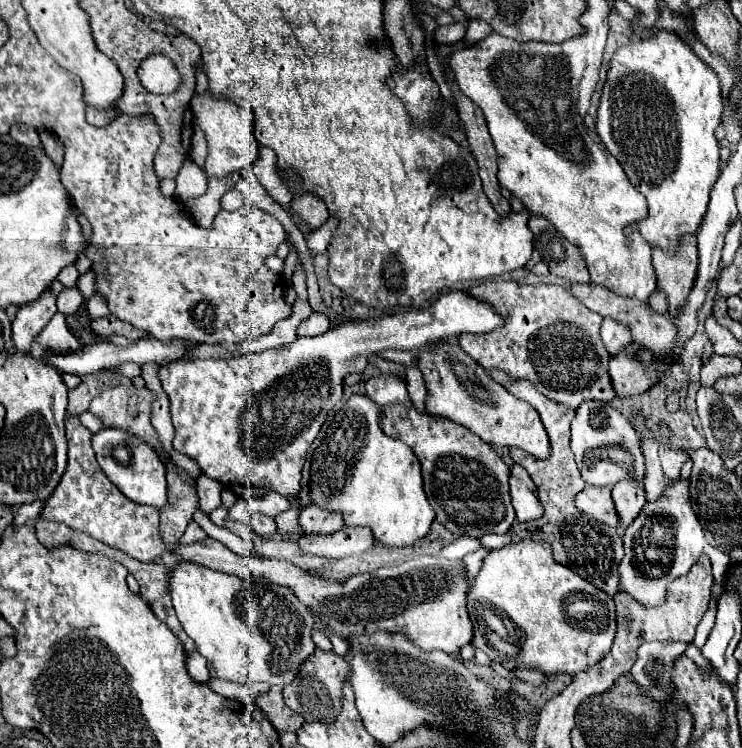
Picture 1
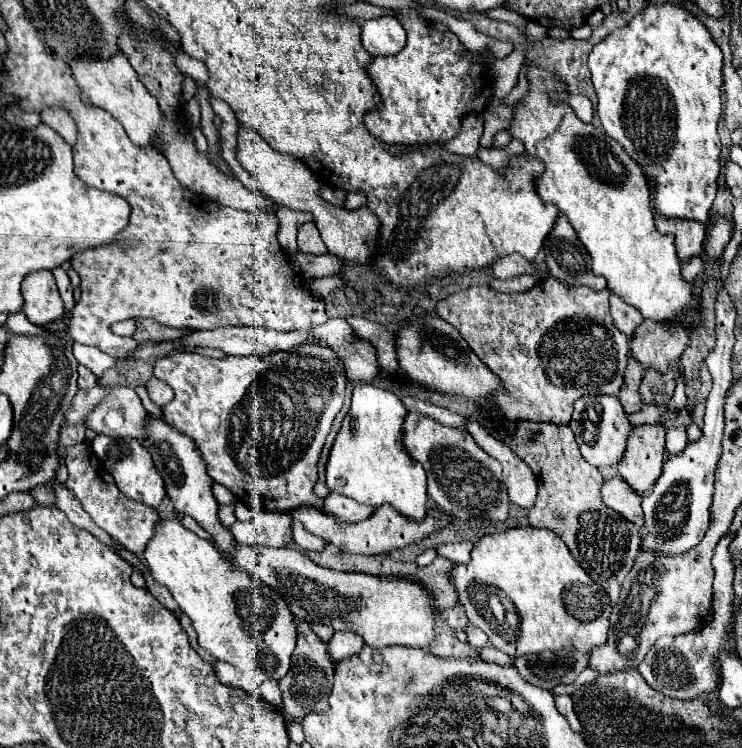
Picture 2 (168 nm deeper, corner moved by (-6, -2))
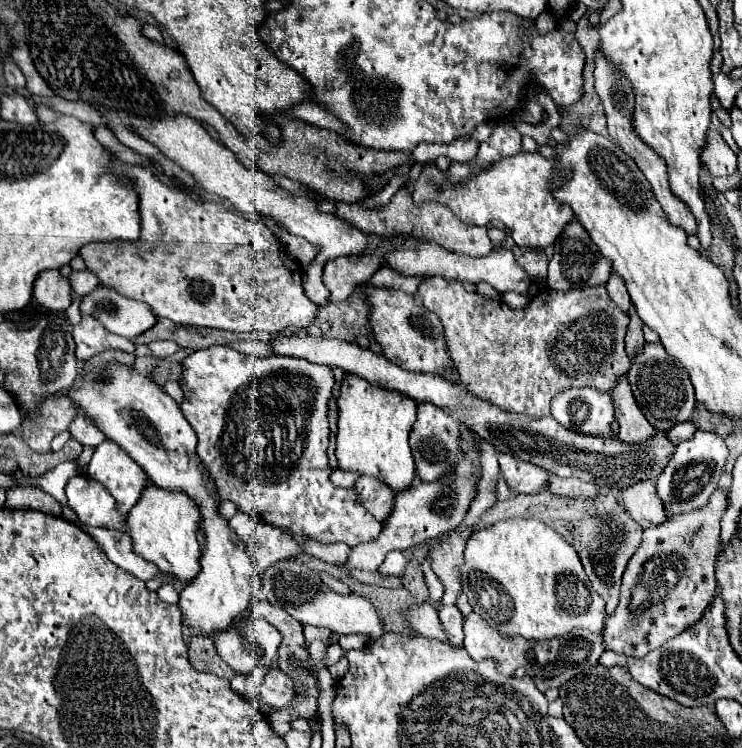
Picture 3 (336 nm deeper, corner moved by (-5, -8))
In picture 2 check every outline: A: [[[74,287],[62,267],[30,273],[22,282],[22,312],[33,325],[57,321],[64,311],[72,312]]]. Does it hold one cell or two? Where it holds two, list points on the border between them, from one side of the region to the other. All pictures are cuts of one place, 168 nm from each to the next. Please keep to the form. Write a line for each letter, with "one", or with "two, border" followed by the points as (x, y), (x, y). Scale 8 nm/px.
A: two, border (51, 270), (50, 273), (54, 278), (63, 301), (63, 306), (66, 309)

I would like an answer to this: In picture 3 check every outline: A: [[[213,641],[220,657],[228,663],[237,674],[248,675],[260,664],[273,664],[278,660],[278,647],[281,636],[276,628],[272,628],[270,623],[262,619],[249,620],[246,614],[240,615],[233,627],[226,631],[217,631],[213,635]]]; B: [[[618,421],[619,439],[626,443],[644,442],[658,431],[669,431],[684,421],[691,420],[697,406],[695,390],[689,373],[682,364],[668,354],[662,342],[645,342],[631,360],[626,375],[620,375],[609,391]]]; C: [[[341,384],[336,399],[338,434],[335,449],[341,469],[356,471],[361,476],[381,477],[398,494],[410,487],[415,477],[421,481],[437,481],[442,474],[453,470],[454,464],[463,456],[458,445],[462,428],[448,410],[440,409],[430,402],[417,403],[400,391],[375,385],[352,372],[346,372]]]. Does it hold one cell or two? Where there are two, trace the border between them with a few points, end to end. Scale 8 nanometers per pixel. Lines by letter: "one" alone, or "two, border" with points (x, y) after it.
A: one
B: two, border (626, 374), (637, 406), (655, 430)
C: two, border (417, 403), (416, 415), (408, 431), (407, 438), (416, 476)

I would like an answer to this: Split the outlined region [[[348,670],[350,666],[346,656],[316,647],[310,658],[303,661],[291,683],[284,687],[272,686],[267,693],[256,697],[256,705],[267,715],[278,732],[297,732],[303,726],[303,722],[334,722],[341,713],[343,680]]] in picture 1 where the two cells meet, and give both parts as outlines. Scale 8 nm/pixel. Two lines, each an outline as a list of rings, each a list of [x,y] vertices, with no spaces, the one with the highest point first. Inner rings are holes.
[[[316,647],[310,658],[303,661],[293,681],[282,688],[285,706],[300,715],[304,722],[334,722],[341,713],[343,680],[348,670],[350,666],[346,656],[339,656],[335,651],[323,651]]]
[[[272,686],[270,690],[256,697],[256,705],[267,715],[275,729],[287,732],[297,732],[303,726],[304,719],[285,706],[282,686]]]

